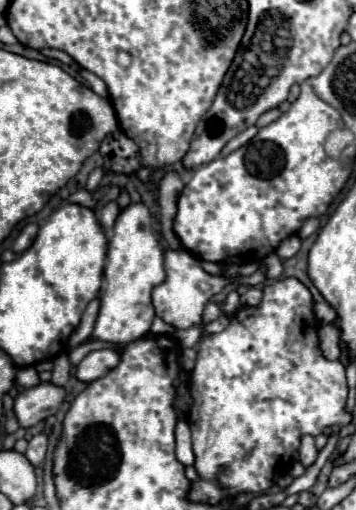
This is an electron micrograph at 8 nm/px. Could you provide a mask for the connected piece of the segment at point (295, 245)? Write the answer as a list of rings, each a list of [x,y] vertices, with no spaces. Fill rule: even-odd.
[[[290,235],[290,237],[286,237],[278,247],[276,247],[276,253],[282,257],[282,259],[288,259],[288,257],[294,257],[296,253],[298,253],[298,249],[300,249],[300,237],[296,237],[296,235]]]

